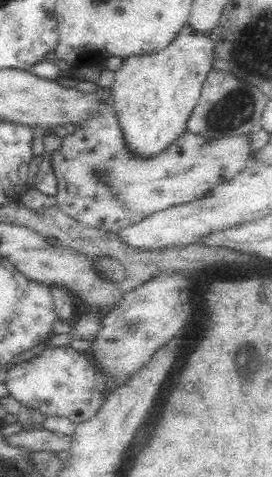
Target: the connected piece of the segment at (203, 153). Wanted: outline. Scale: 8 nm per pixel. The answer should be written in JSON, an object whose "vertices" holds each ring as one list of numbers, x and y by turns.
{"vertices":[[98,88,98,92,102,93,104,101,108,100,108,105,106,105,108,111,100,113,90,121,82,121,82,124,76,124,75,130,61,139,60,147,50,152,58,181,57,193,54,195,56,205,65,214,82,222,83,225,104,232,120,232,130,225,145,220,153,213,202,199,220,183,241,173,252,161,252,156,256,152,252,149,250,132,212,138,184,131,162,151,151,156,140,156,140,154,132,152,129,145,126,144,124,130,122,130,116,114,112,110,110,90]]}

